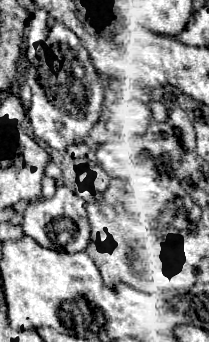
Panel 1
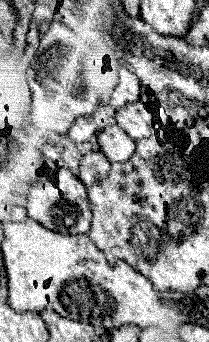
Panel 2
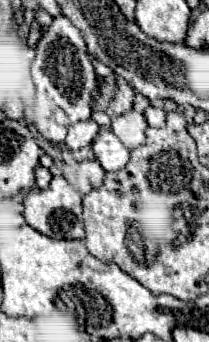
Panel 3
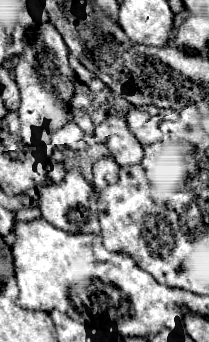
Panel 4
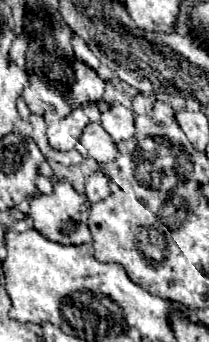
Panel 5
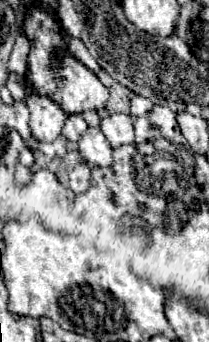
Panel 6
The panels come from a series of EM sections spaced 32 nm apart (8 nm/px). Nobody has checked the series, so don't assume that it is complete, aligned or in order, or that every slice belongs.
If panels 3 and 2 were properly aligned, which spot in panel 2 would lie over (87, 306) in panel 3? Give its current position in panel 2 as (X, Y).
(91, 299)

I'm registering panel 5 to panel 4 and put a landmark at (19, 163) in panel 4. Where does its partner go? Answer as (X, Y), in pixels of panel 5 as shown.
(11, 176)

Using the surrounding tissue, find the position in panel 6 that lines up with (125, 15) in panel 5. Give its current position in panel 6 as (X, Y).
(125, 20)

